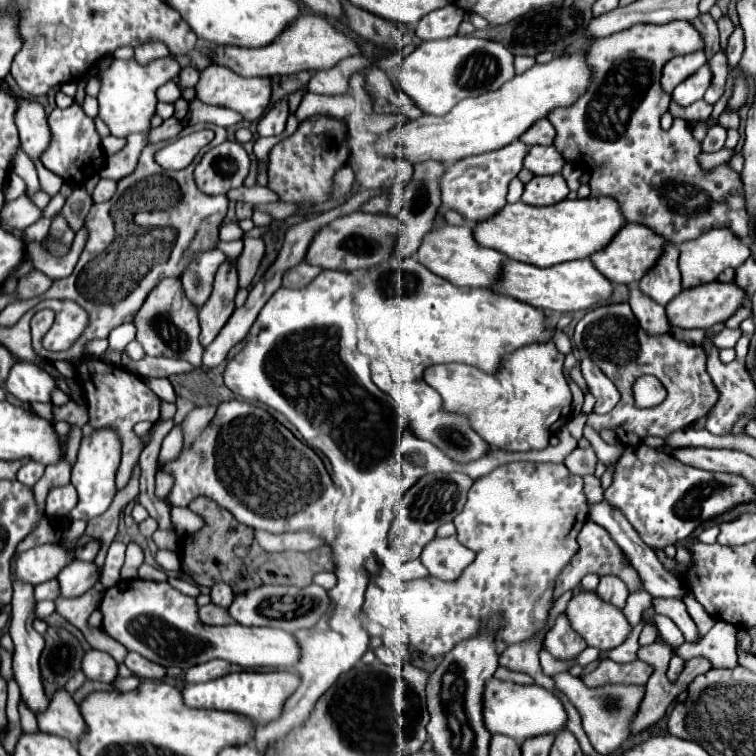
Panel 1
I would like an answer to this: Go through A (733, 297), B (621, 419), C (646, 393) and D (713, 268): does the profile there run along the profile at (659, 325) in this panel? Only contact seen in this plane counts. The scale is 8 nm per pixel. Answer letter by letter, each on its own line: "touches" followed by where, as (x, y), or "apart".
A: touches (668, 316)
B: touches (640, 326)
C: apart
D: apart

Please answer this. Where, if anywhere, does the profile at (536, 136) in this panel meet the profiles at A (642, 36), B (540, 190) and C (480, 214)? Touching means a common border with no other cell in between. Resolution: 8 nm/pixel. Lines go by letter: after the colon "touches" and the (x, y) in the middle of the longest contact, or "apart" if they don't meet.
A: touches (553, 128)
B: apart
C: touches (523, 142)

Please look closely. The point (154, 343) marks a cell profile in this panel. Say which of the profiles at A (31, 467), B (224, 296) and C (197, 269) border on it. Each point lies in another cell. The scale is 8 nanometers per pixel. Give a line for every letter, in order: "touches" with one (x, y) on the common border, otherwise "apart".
A: apart
B: touches (200, 329)
C: touches (186, 294)

